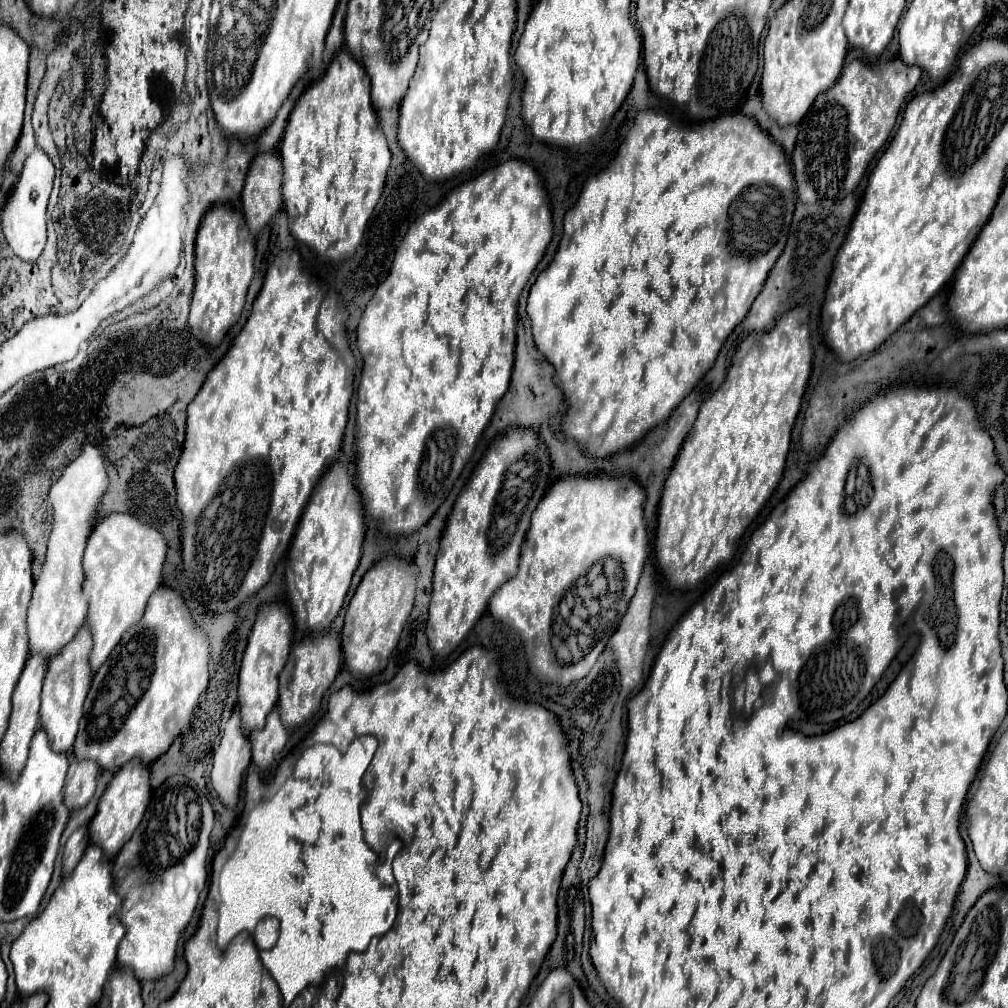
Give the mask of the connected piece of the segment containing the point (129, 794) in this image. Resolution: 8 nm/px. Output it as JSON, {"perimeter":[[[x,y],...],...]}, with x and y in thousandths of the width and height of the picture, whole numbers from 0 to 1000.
{"perimeter":[[[134,752],[134,754],[126,756],[104,782],[104,786],[98,794],[98,800],[96,800],[96,808],[92,810],[92,813],[88,817],[88,827],[90,827],[90,835],[102,843],[102,849],[106,853],[114,851],[114,847],[120,843],[120,839],[124,839],[124,835],[128,835],[128,831],[136,823],[138,815],[142,813],[144,802],[150,792],[148,770],[150,770],[148,760],[144,760],[138,752]]]}

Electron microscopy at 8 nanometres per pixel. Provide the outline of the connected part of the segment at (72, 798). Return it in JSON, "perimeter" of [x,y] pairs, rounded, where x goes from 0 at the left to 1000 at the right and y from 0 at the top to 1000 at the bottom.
{"perimeter":[[[68,750],[68,764],[66,764],[64,782],[63,782],[64,798],[70,804],[82,802],[94,788],[96,772],[98,772],[96,758],[88,758],[88,756],[84,758],[84,756],[78,756],[74,750]]]}

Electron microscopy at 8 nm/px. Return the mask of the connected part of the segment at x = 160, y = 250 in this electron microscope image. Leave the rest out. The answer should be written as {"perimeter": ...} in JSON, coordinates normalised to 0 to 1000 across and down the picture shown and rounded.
{"perimeter":[[[174,157],[164,163],[160,190],[158,190],[152,206],[142,214],[126,254],[114,264],[114,268],[104,278],[100,278],[96,282],[96,286],[82,300],[84,304],[94,306],[94,312],[98,317],[104,317],[110,312],[114,312],[114,310],[122,308],[124,304],[132,302],[134,298],[138,298],[176,266],[178,250],[180,250],[178,220],[182,216],[182,204],[188,198],[182,175],[184,175],[184,165],[182,165],[180,157]]]}

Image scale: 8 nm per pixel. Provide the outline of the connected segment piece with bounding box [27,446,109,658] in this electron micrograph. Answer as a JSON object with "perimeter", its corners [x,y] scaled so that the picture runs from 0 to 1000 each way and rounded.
{"perimeter":[[[82,442],[78,452],[74,452],[74,456],[64,462],[59,476],[49,486],[47,502],[53,512],[51,532],[47,538],[43,563],[35,573],[31,601],[27,609],[31,647],[41,647],[47,653],[55,651],[57,645],[61,645],[84,617],[88,593],[82,589],[84,569],[80,563],[80,554],[88,530],[94,524],[94,508],[106,488],[106,482],[108,476],[102,448],[96,442]]]}

